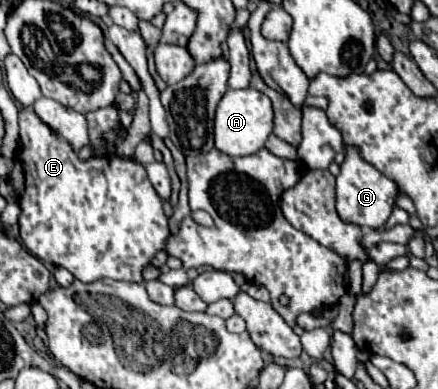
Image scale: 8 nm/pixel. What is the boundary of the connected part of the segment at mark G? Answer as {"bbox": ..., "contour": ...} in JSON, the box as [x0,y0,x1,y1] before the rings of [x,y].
{"bbox":[336,145,402,229],"contour":[[[346,145],[344,149],[344,163],[340,165],[340,175],[336,177],[336,209],[338,215],[348,221],[356,223],[360,227],[372,227],[378,229],[386,223],[390,217],[396,199],[402,195],[398,191],[396,181],[388,179],[384,173],[380,173],[376,167],[372,167],[360,153],[356,145]]]}

